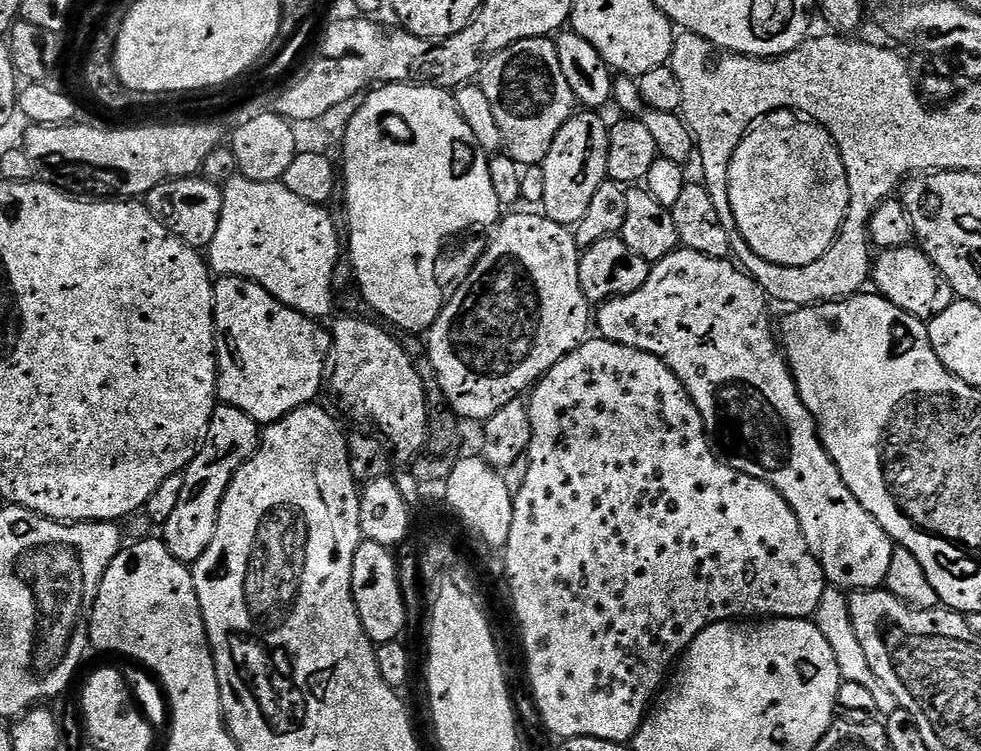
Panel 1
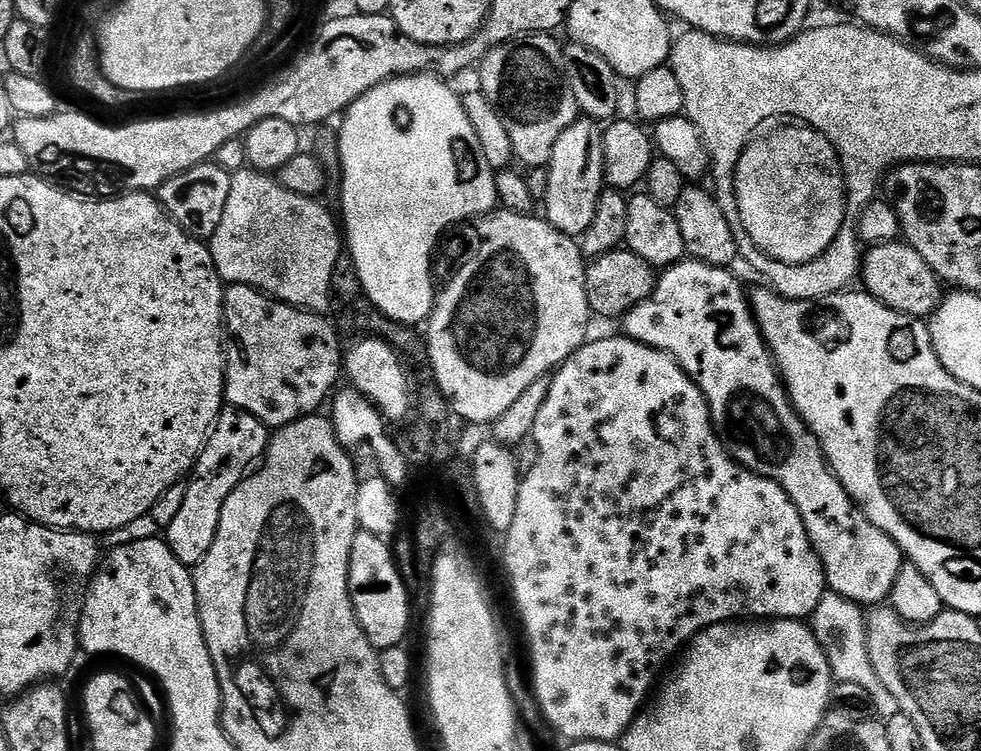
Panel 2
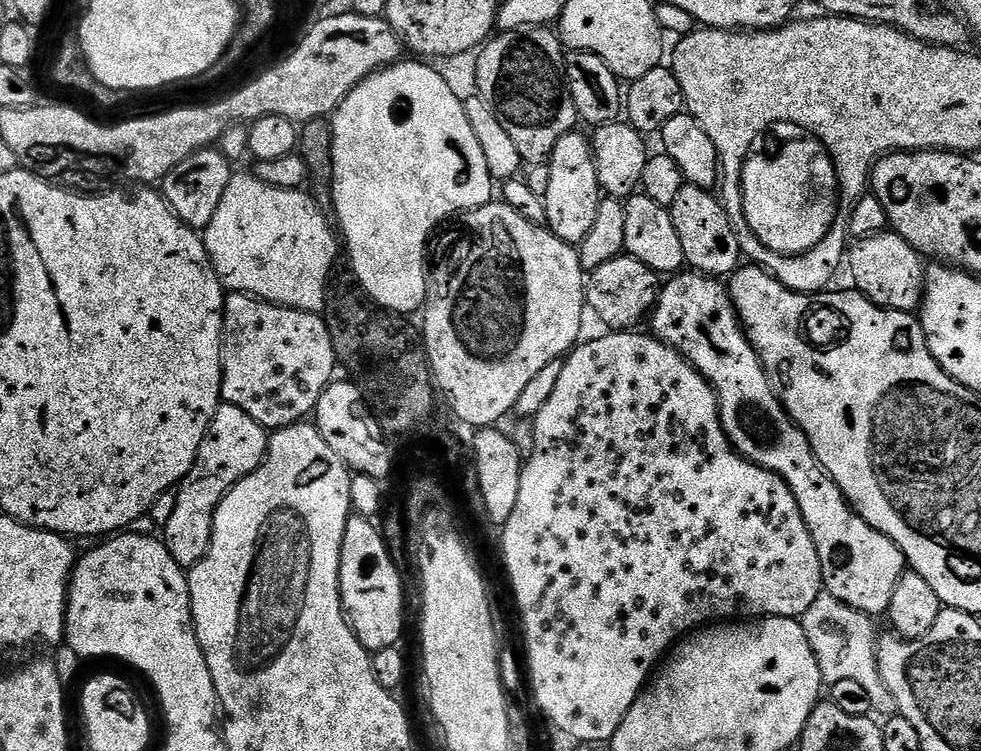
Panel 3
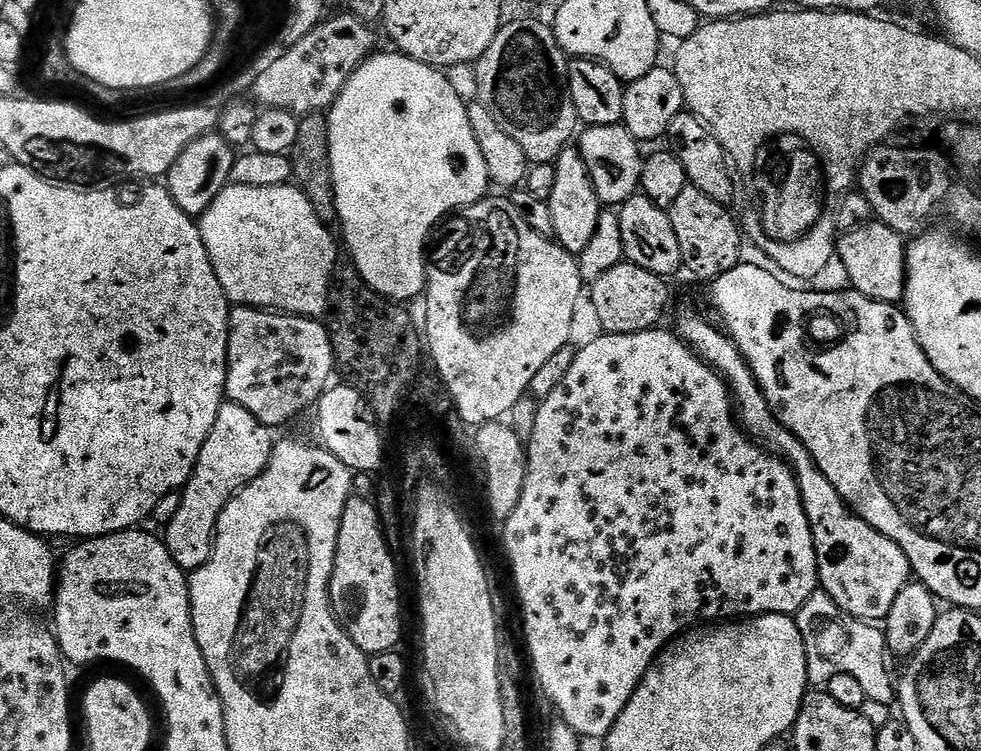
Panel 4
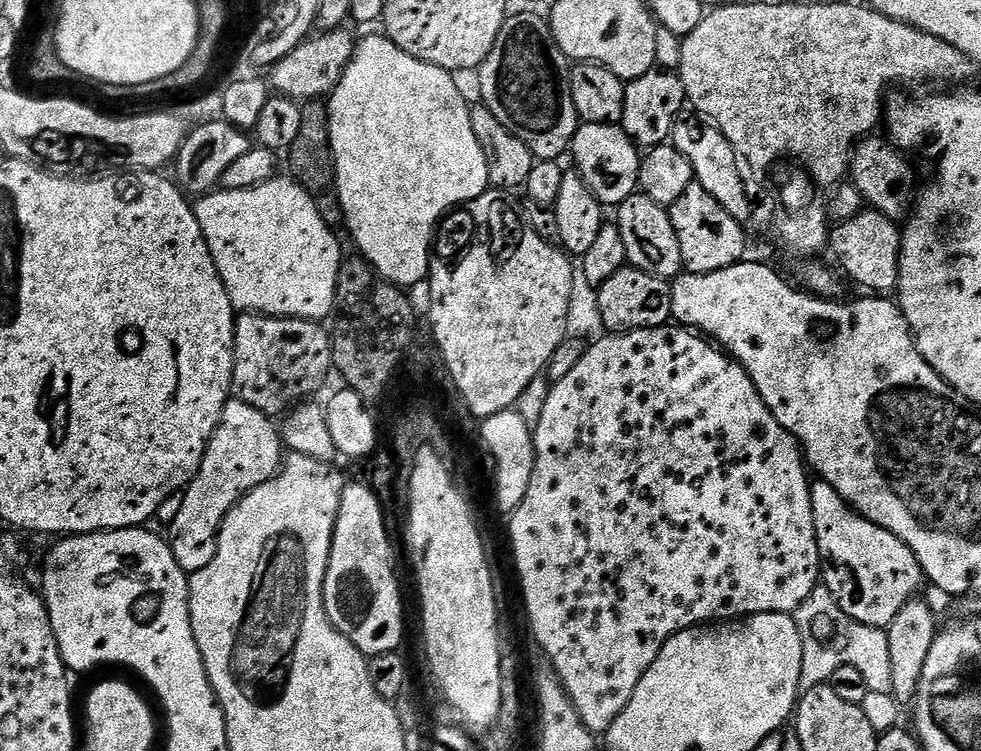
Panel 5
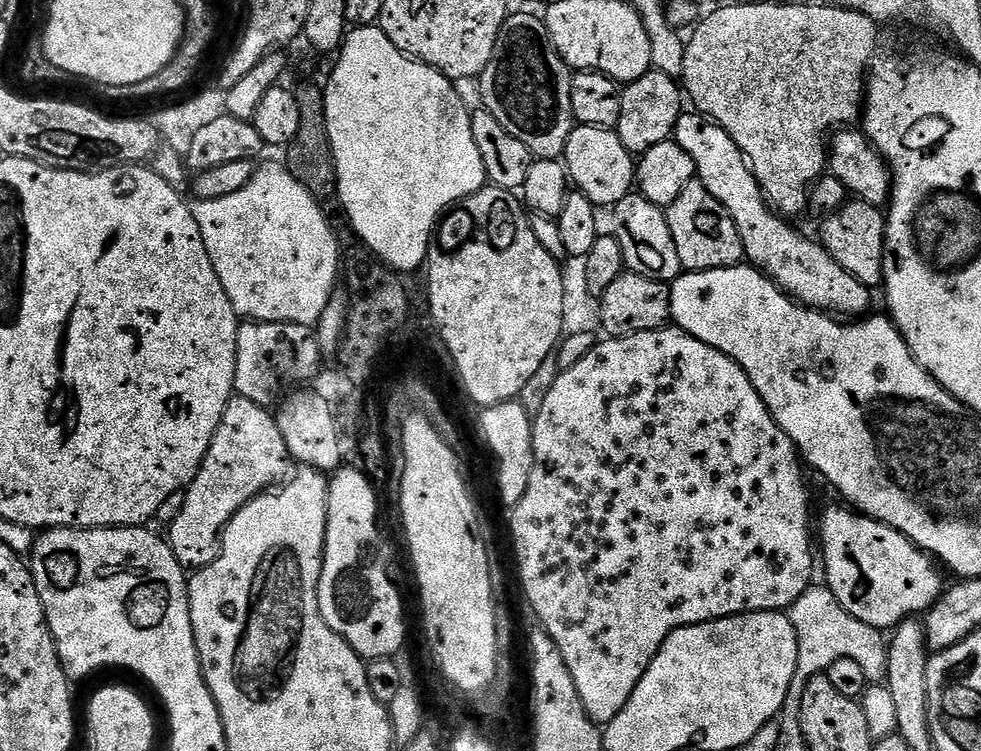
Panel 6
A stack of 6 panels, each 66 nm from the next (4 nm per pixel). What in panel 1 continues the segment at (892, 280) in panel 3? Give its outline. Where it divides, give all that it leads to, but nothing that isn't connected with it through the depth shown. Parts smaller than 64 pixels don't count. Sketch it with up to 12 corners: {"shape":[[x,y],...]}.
{"shape":[[919,246],[886,248],[871,283],[898,310],[930,321],[954,303]]}

